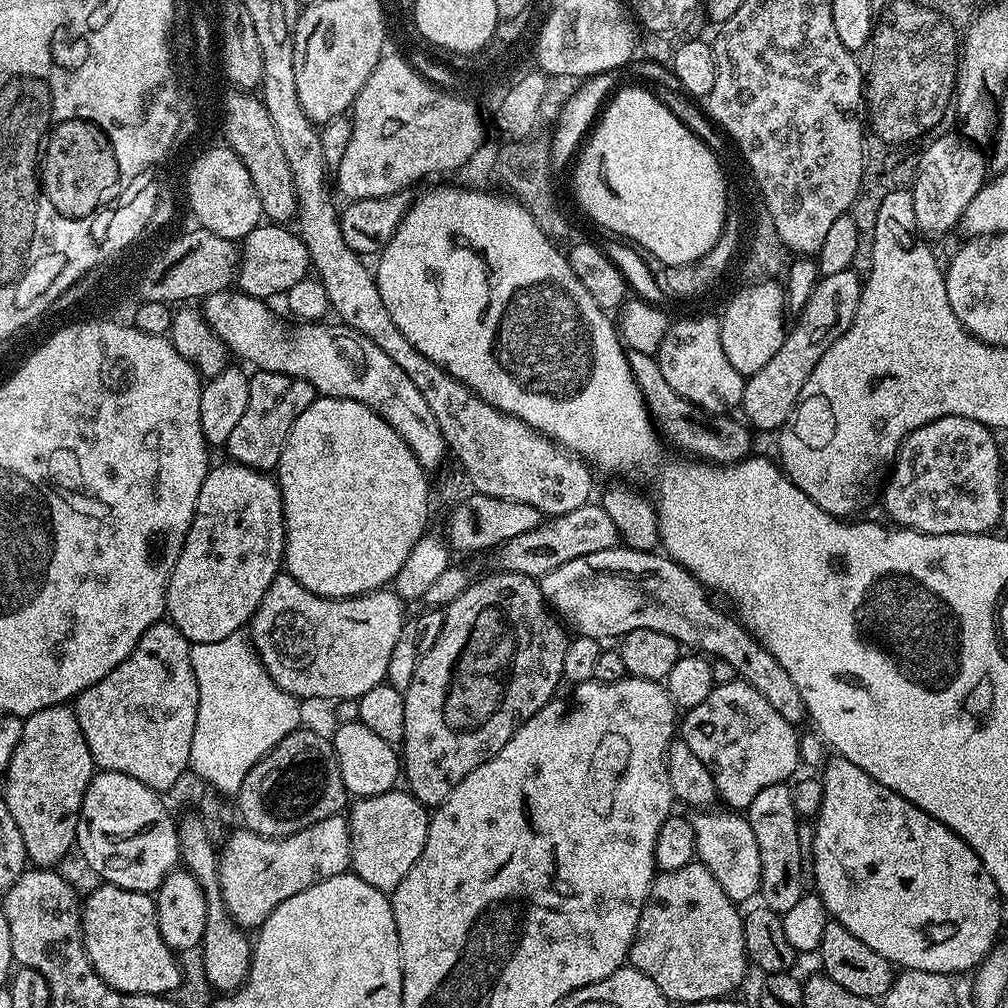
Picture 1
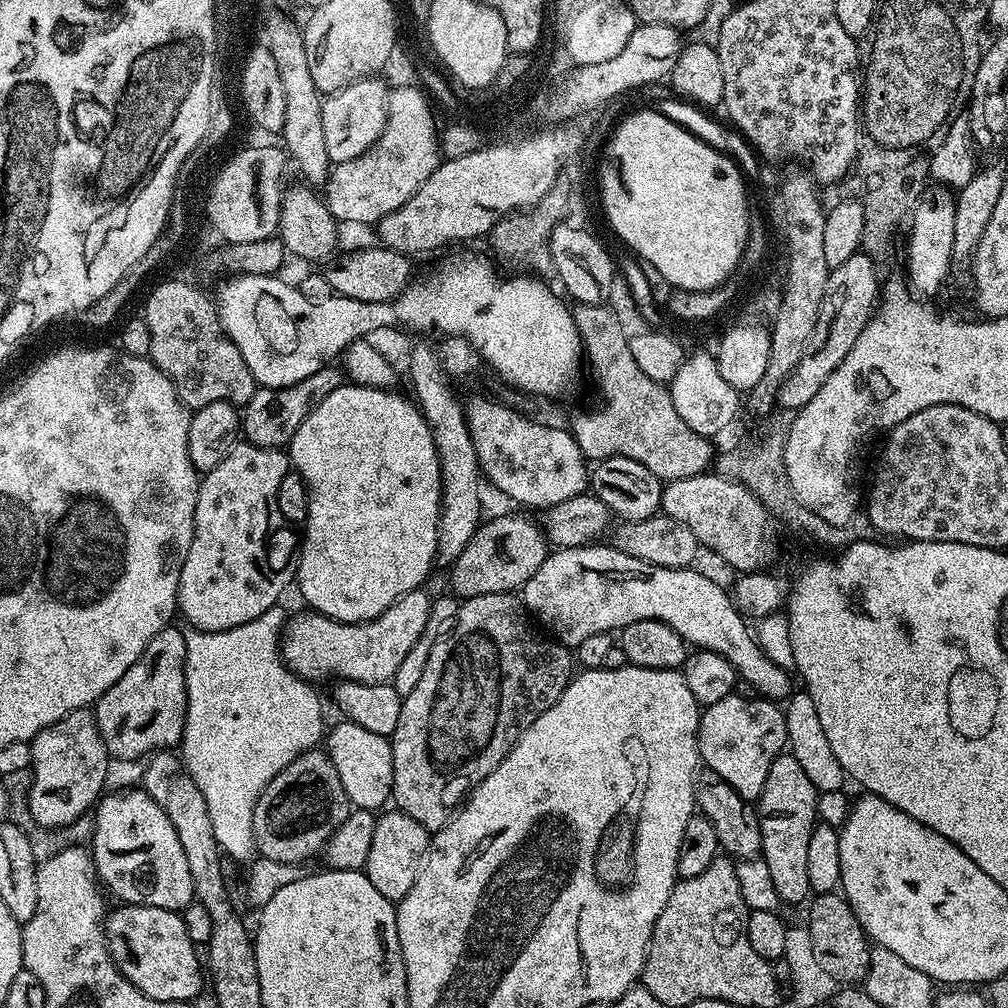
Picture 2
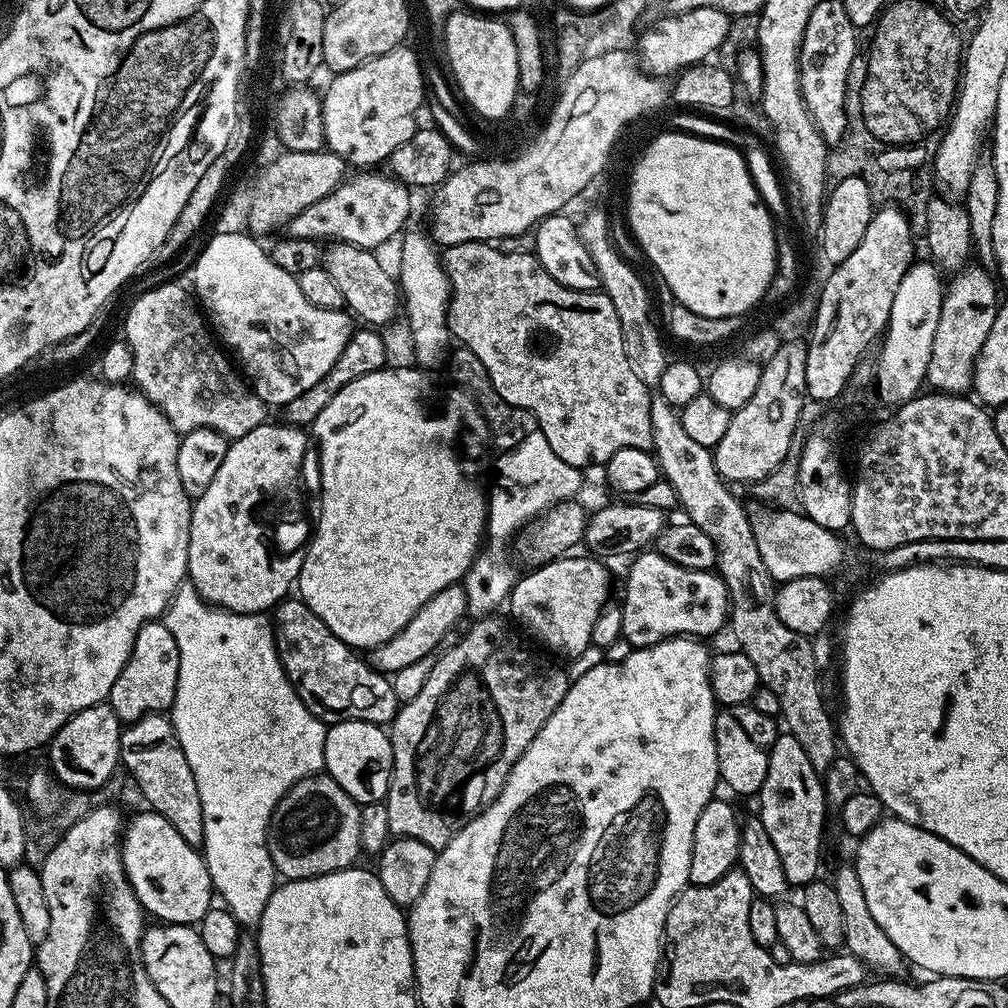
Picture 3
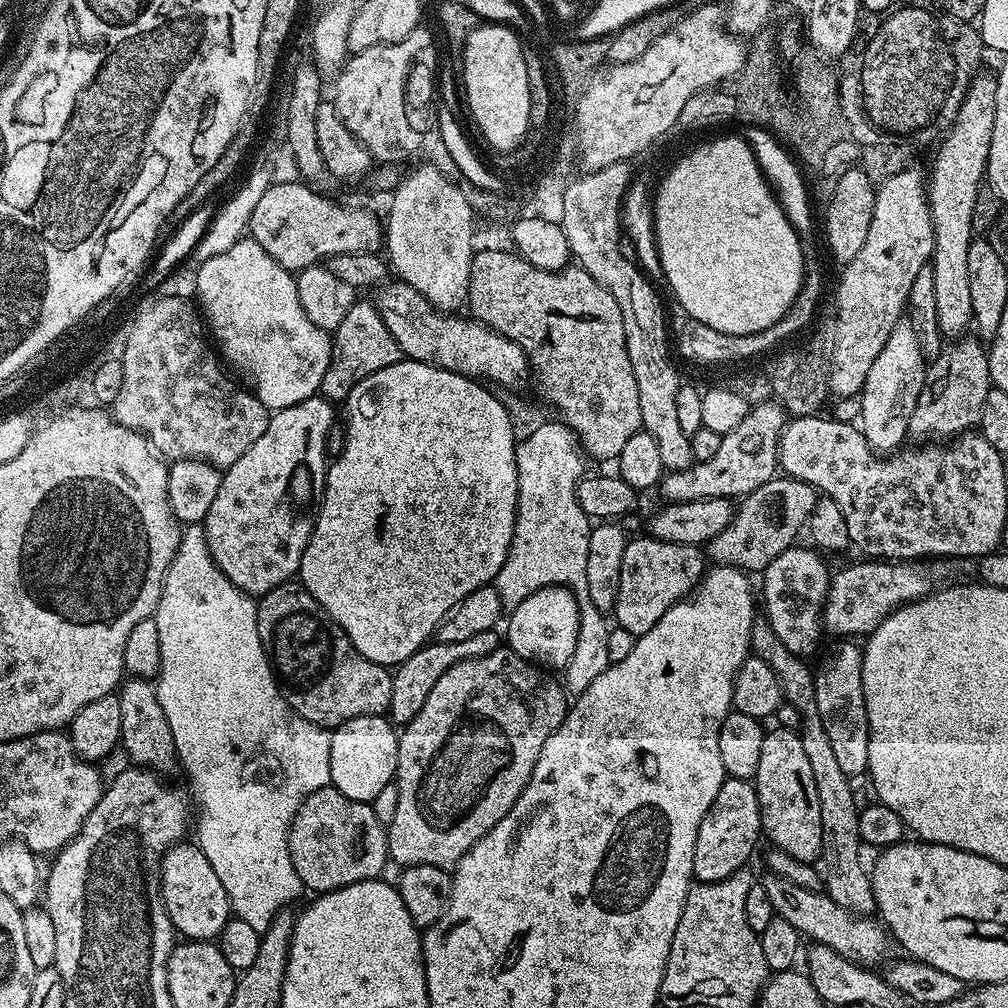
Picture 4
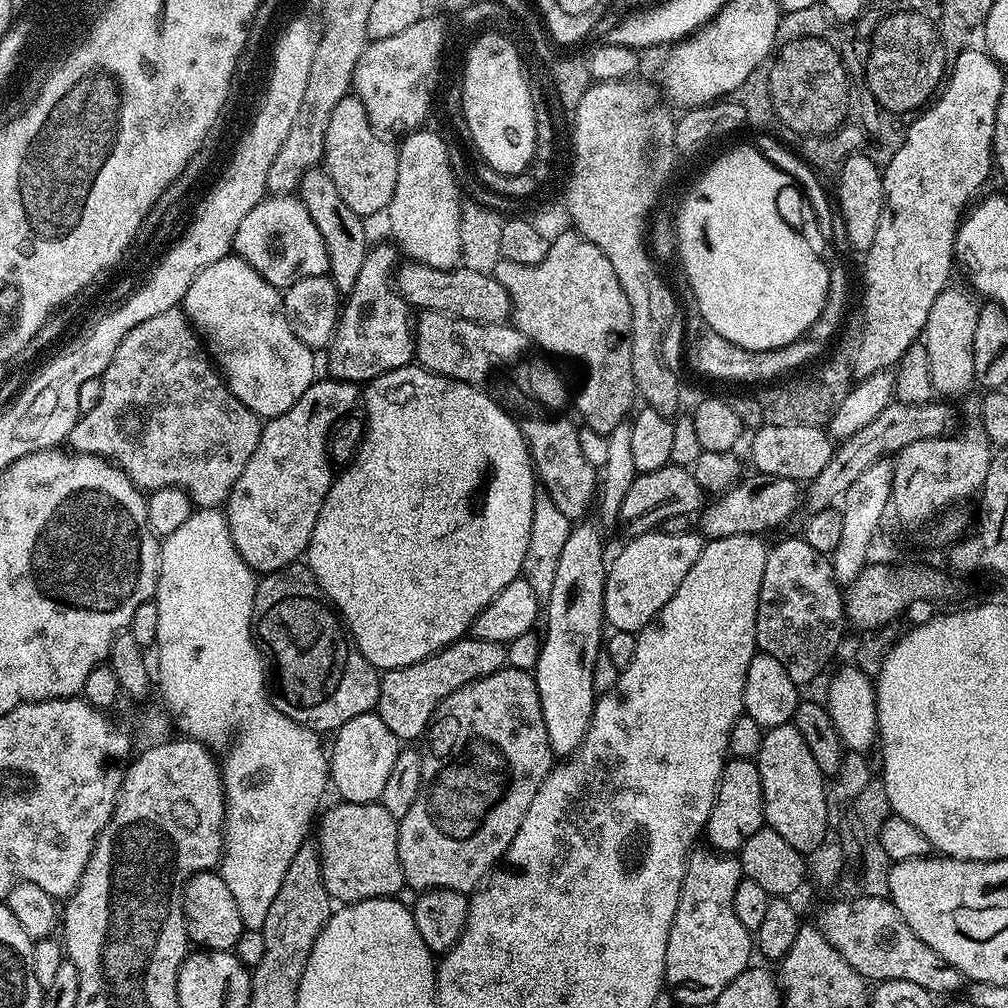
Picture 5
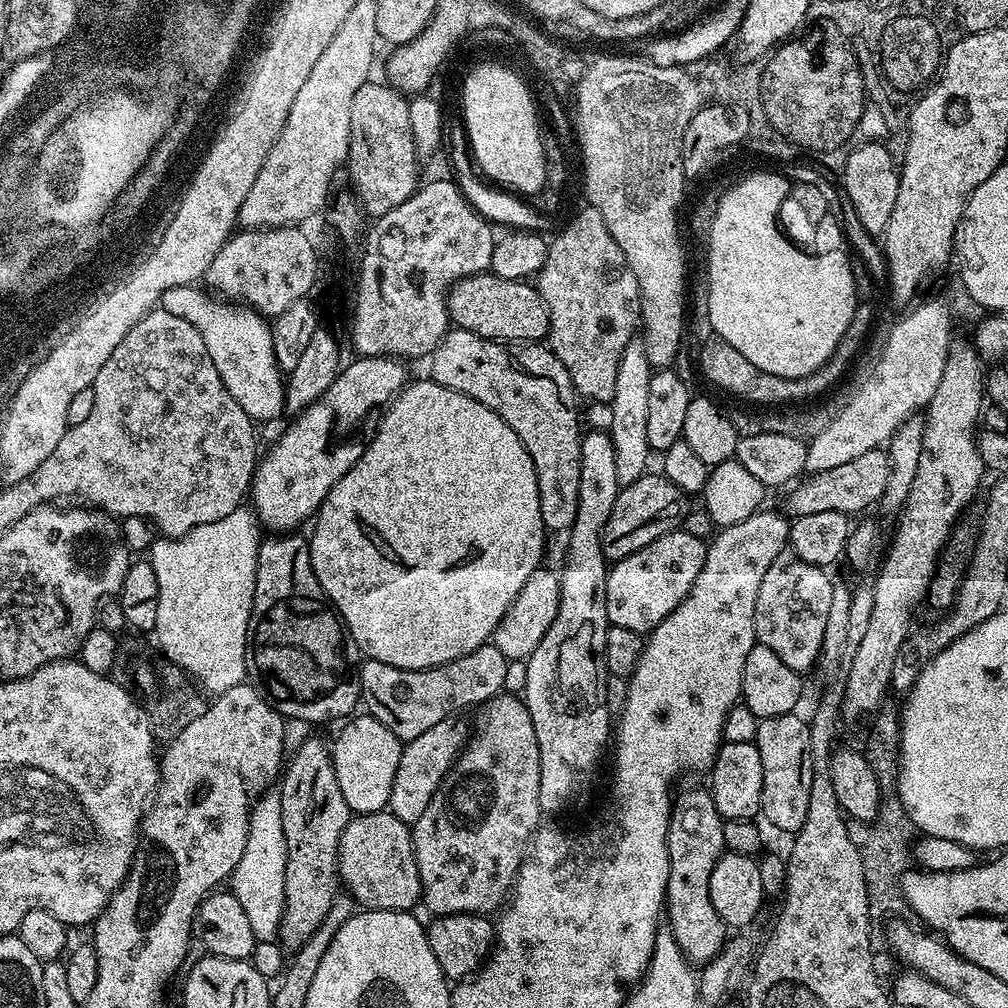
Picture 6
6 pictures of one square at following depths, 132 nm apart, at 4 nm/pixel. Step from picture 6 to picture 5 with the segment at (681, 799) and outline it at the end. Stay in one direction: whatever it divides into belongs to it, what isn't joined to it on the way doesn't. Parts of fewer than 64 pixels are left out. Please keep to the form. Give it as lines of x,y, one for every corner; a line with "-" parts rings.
693,847
688,854
682,890
678,894
678,910
674,910
674,922
666,942
664,982
677,1005
712,1005
718,994
749,967
751,960
748,959
754,956
753,933
748,932
738,914
734,914
734,890
738,890
741,880
745,879
740,861
735,855
700,847

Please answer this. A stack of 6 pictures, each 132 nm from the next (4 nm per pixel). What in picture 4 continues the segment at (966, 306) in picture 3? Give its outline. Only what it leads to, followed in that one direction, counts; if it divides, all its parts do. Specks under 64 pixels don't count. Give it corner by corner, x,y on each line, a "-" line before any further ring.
965,334
945,343
940,353
931,357
924,374
922,394
918,394
918,406
914,406
909,422
908,436
911,439
954,438
979,425
982,402
986,402
986,394
993,388
988,348
979,342
975,335

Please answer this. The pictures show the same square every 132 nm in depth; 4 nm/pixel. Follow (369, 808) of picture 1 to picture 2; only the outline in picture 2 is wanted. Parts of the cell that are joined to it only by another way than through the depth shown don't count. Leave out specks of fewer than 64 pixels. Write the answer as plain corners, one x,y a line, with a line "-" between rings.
385,811
385,816
381,815
374,826
374,842
370,842
366,874
382,898
398,902
408,893
410,886
414,886
414,878
418,878
424,857
428,854
430,833
405,812
391,811

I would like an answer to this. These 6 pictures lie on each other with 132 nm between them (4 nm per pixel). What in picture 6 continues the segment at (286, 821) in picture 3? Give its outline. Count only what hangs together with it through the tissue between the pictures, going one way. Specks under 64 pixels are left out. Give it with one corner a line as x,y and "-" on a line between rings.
387,810
361,812
349,819
338,846
338,880
347,895
364,910
407,912
421,903
418,862
414,858
412,829

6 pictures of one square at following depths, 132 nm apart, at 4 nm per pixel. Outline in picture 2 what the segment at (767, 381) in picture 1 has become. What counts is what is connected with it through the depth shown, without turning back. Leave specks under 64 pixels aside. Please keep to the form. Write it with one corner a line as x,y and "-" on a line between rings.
863,251
855,252
846,262
842,262
842,266
829,271
828,279
832,284
836,284
836,300
840,300
840,304
836,304
836,324
832,324
832,336
822,336
824,348
818,349
817,352
816,349
809,351
808,355
798,362
796,369
788,375
778,397
781,409
799,410
806,406
806,402
810,402
810,398
814,398
814,394
822,390
826,378
830,378
830,374
838,370
842,358
850,354
854,342
858,342
858,334
862,334
862,330
876,311
878,297
882,291
881,281
876,281
876,271
877,265
869,256
865,256

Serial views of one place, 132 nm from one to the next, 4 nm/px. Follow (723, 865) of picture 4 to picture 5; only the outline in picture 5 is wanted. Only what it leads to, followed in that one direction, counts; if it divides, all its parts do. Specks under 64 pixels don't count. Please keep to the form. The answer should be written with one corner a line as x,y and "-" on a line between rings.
729,759
720,775
720,785
712,813
706,825
707,843
715,851
725,854
739,853
740,848
759,828
765,827
764,799
762,798
762,778
755,759

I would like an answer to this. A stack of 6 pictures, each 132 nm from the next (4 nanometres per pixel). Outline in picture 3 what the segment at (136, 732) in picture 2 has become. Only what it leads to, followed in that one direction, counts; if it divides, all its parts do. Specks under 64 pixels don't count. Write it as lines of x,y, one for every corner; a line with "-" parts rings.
152,620
138,630
134,650
122,674
118,674
118,682
114,682
107,703
112,705
114,714
121,722
130,725
143,716
167,713
174,702
177,686
178,642
174,642
174,634
170,634
163,622

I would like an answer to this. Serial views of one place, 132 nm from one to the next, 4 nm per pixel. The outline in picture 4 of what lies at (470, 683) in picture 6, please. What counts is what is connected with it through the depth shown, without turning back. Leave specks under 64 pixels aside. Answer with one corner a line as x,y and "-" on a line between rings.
482,630
482,634
473,634
462,642
429,642
414,654
410,654
410,658
395,665
390,686
390,706
387,710
393,725
403,726
412,721
414,714
422,710
422,705
426,703
430,690
434,690
438,678
442,678
442,674
446,674
450,666
470,658
482,658
482,654
490,654
495,648
501,647
502,636
498,633
496,630

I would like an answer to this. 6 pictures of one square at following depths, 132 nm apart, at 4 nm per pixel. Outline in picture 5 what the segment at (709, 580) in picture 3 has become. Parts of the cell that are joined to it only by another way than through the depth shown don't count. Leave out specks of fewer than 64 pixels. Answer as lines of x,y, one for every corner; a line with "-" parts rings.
653,530
631,537
627,542
629,544
613,560
611,557
604,574
604,618
609,629
638,634
651,620
655,620
662,606
666,606
666,602
674,598
674,590
682,586
682,578
686,578
690,566
698,562
706,540
692,530
684,534
664,534

